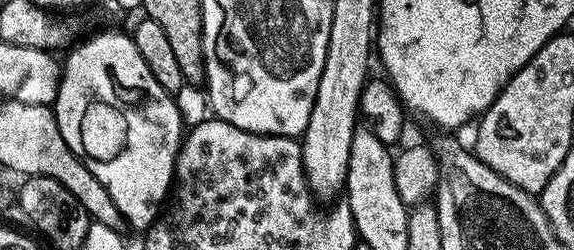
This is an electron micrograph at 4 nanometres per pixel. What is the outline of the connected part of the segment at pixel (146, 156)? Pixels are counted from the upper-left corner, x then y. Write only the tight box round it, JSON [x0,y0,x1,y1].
[52,30,184,232]

